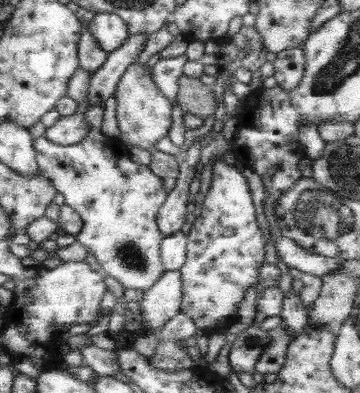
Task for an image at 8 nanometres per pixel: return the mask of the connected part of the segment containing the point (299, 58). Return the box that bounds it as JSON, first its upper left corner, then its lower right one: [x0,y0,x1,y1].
[273,47,304,89]

